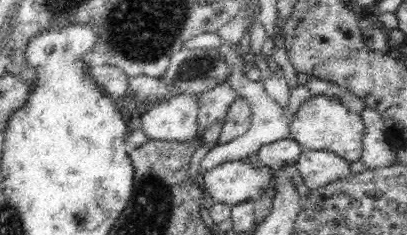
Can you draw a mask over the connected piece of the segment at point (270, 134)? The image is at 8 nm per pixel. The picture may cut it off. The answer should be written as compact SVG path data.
M223 43L218 46L217 51L218 54L224 58L224 61L228 61L228 64L232 66L229 84L234 88L238 97L243 97L251 104L252 120L250 129L243 136L230 140L230 142L226 142L226 144L214 146L214 148L211 148L206 153L206 156L200 162L202 172L224 162L244 160L244 158L256 156L258 150L260 150L260 147L264 146L264 144L270 144L270 142L276 142L276 140L291 139L291 131L289 128L291 121L284 116L284 108L272 101L272 98L266 91L265 82L262 80L259 82L251 82L246 77L246 72L249 68L244 66L241 58L237 56L238 53L233 50L232 46Z

